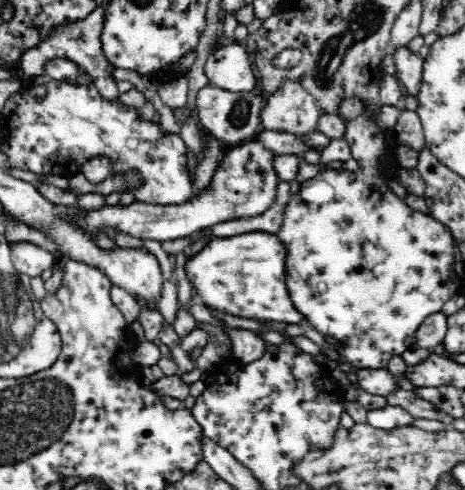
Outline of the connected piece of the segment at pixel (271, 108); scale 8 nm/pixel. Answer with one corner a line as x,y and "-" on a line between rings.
286,80
279,91
267,99
261,113
264,129
296,136
317,131
323,112
319,102
301,84

